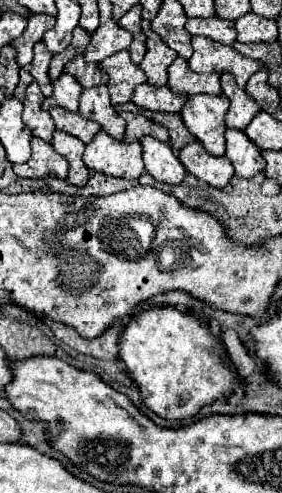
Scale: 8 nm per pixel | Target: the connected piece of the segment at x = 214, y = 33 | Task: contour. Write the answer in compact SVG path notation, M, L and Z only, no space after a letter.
M190 17L186 29L190 31L190 35L204 35L224 45L232 45L236 41L234 21L226 21L222 17L206 17L206 19Z

